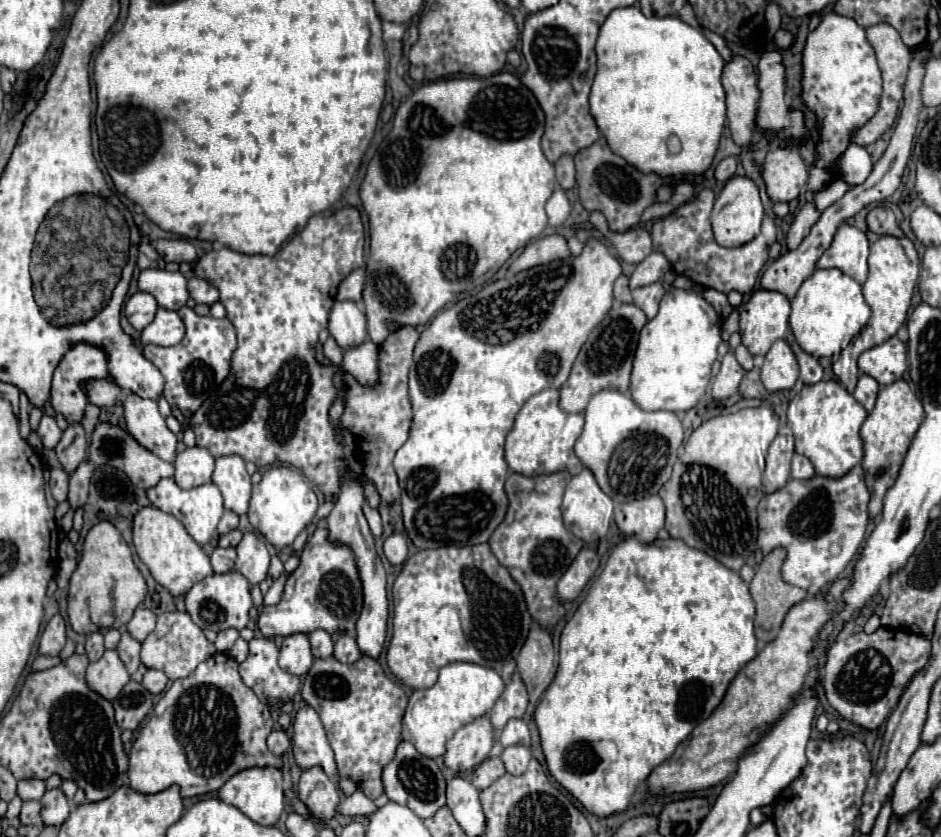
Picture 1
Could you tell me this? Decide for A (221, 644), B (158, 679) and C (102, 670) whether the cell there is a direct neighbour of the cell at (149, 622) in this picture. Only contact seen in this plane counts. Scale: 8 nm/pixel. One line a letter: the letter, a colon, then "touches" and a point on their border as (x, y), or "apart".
A: apart
B: apart
C: apart

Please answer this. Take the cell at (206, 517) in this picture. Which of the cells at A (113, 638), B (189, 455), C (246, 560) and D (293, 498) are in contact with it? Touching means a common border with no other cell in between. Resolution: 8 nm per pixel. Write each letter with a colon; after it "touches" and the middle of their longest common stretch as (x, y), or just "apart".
A: apart
B: touches (189, 488)
C: apart
D: apart

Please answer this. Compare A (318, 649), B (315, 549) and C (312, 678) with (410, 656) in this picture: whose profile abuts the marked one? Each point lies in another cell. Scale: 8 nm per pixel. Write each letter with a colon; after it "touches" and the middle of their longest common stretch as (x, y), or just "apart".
A: apart
B: apart
C: touches (399, 683)

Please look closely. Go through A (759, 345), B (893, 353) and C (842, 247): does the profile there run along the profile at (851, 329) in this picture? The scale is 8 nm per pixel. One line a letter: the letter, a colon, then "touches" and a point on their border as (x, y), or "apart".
A: touches (789, 315)
B: apart
C: touches (841, 272)

